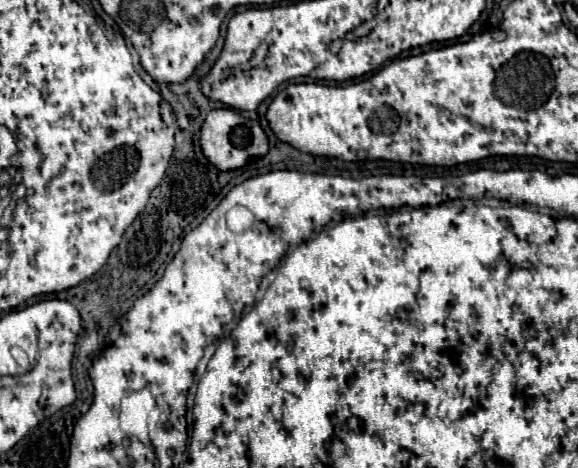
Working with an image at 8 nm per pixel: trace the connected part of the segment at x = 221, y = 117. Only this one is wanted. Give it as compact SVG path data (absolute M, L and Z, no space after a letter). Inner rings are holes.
M216 108L210 110L200 134L200 144L204 156L218 168L218 170L236 170L242 168L250 158L266 156L268 152L268 136L264 134L262 126L254 120L248 120L234 112L232 108Z

